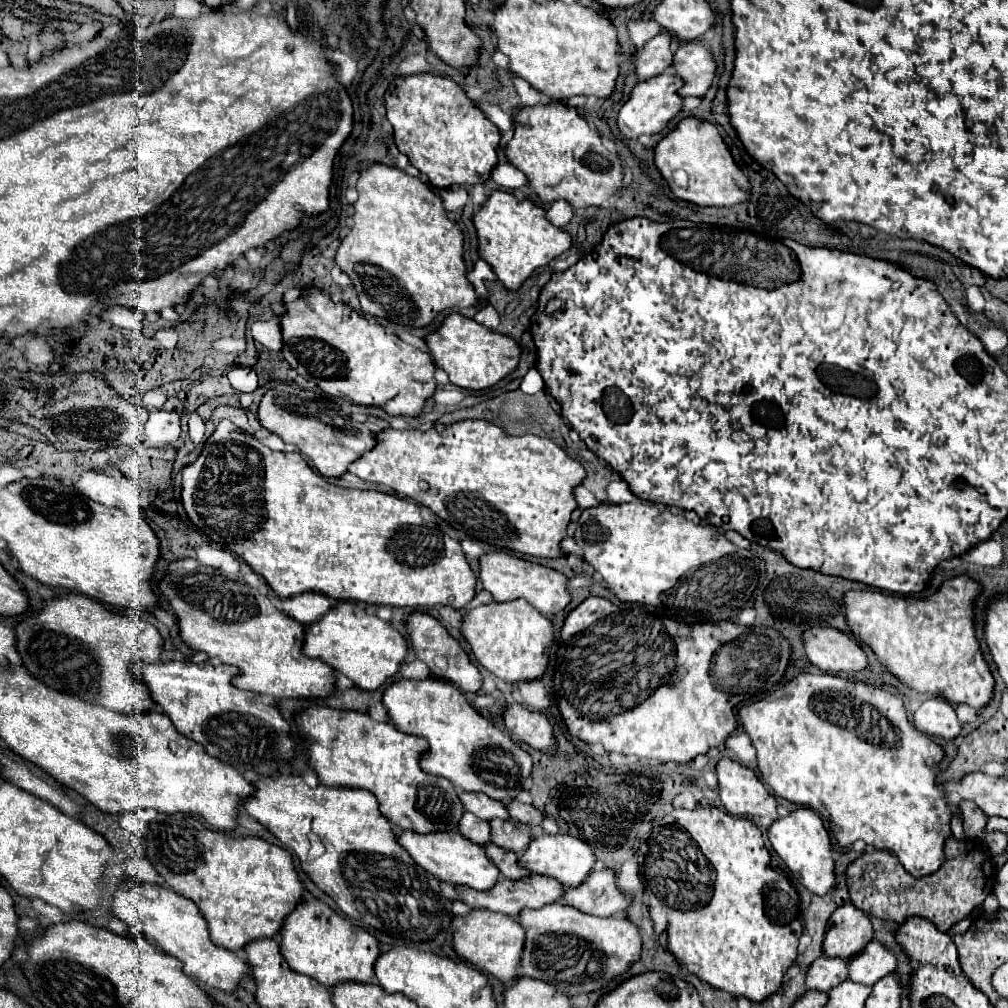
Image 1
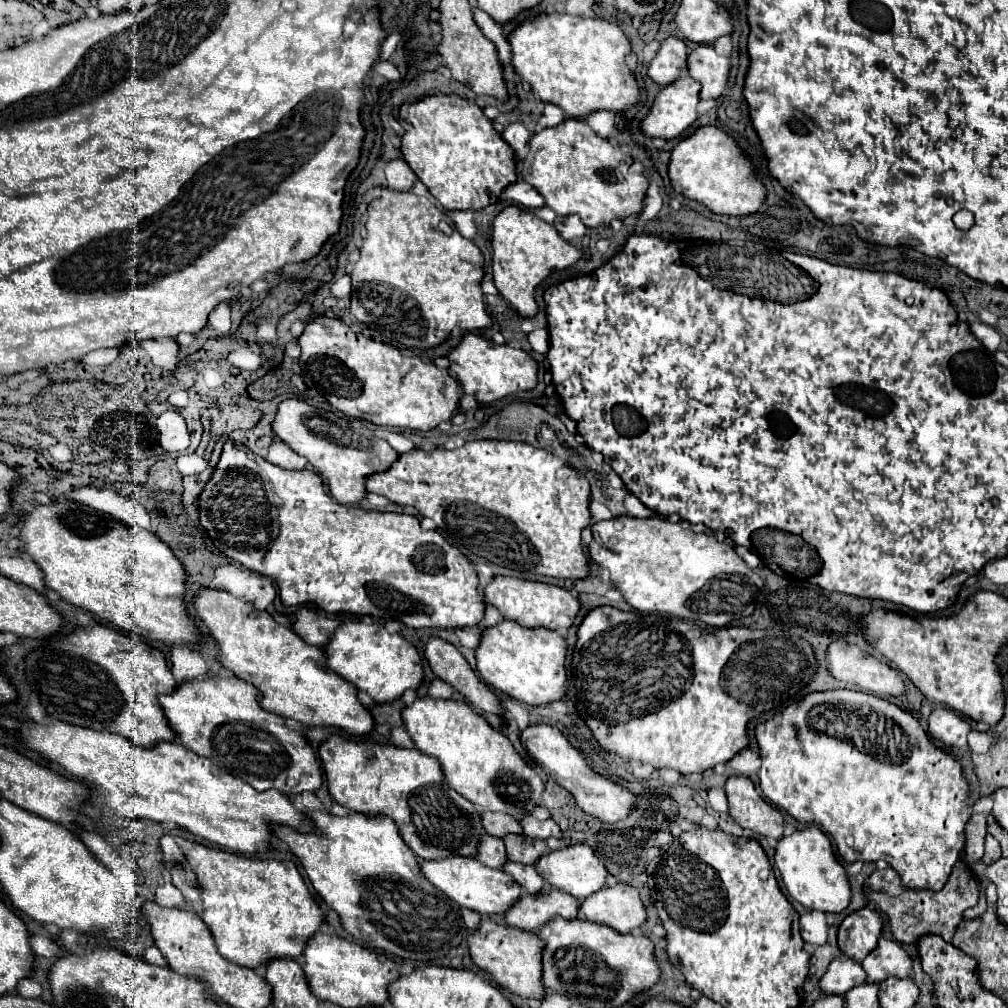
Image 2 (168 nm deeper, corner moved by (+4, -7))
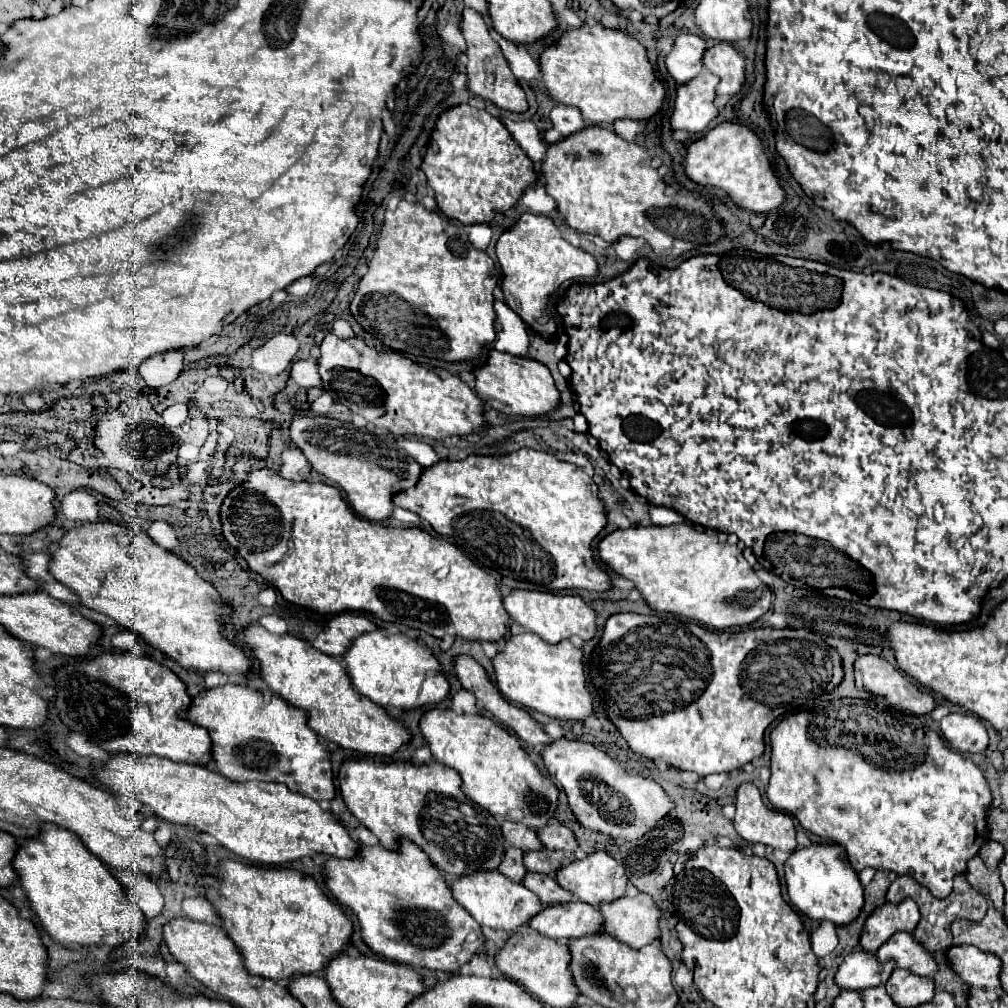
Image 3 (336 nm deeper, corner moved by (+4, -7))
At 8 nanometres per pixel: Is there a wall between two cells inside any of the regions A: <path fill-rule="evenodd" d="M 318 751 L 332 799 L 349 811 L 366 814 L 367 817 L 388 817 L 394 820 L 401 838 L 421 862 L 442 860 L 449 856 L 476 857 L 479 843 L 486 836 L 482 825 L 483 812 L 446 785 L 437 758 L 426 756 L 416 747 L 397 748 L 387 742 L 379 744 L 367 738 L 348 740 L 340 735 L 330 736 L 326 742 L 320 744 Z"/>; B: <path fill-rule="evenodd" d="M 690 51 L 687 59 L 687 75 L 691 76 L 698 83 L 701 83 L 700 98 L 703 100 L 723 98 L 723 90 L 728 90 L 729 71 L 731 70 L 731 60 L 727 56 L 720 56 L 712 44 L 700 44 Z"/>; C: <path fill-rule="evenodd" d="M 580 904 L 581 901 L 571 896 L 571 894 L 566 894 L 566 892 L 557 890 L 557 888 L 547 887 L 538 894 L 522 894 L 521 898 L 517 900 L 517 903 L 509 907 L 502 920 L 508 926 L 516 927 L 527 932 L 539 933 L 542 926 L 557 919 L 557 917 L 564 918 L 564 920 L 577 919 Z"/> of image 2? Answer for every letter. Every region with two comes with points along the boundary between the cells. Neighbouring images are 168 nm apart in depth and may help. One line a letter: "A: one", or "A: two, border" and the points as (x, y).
A: one
B: one
C: one

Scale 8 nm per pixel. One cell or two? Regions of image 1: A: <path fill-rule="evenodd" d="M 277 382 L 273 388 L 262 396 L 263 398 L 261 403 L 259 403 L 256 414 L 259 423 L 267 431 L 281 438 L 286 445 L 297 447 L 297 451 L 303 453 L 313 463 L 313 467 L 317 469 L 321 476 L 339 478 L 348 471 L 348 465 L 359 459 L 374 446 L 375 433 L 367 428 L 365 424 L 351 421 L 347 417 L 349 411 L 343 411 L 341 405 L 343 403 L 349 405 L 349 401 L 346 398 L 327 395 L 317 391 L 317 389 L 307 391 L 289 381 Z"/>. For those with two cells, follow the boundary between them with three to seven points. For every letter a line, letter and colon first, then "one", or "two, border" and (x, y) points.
A: one

